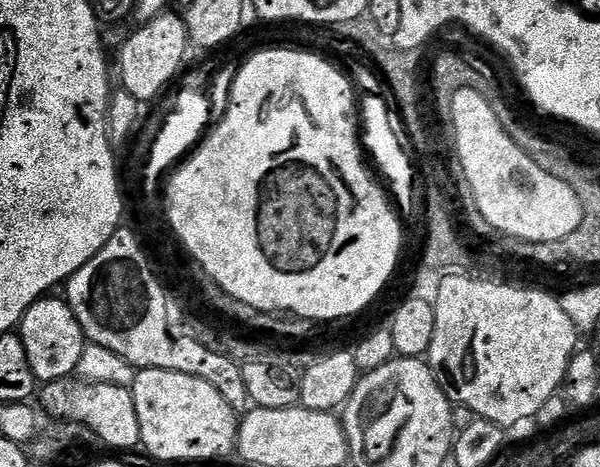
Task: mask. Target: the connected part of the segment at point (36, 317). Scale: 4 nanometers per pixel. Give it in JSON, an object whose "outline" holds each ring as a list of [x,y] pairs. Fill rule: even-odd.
{"outline":[[[41,298],[34,302],[34,306],[30,306],[30,310],[26,310],[26,314],[21,318],[18,325],[18,334],[22,338],[22,346],[26,346],[26,358],[30,358],[30,370],[34,370],[37,381],[43,382],[44,384],[53,384],[56,380],[67,380],[73,375],[80,367],[80,359],[84,353],[84,346],[86,343],[86,337],[82,326],[78,322],[78,318],[74,314],[74,310],[68,305],[67,299],[60,298],[60,300],[48,300],[52,298]]]}

